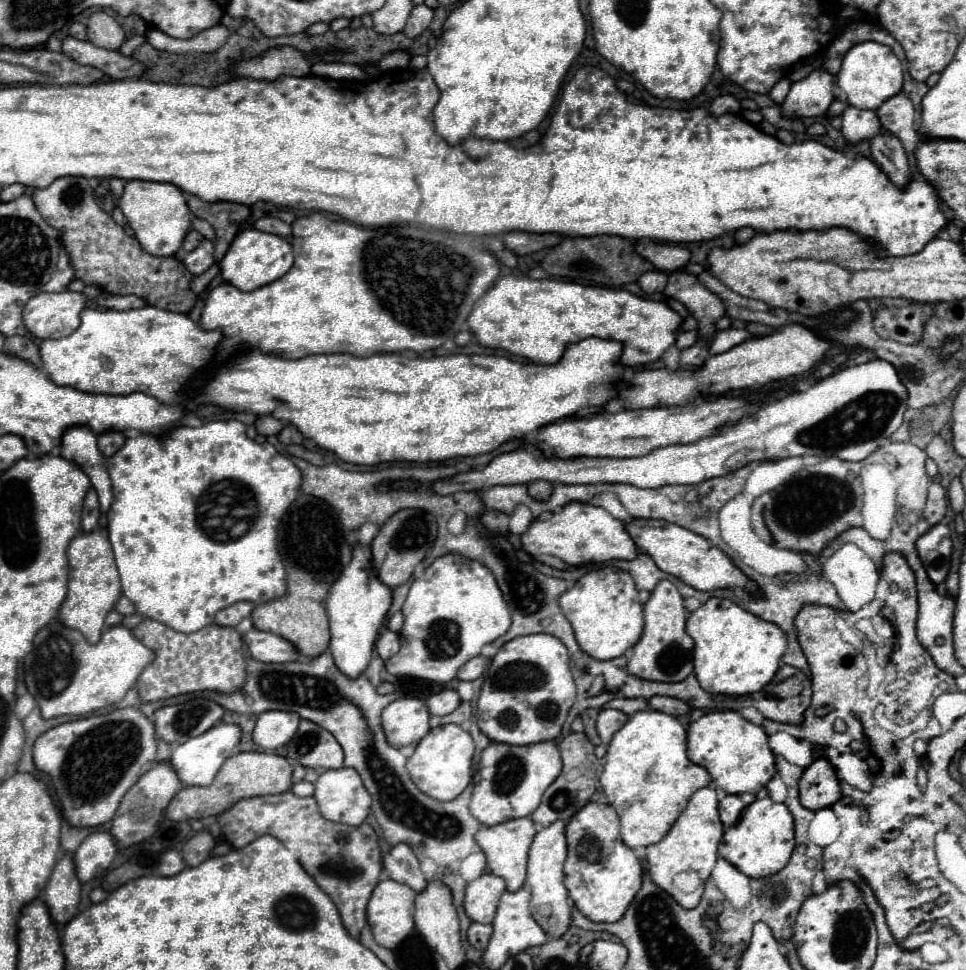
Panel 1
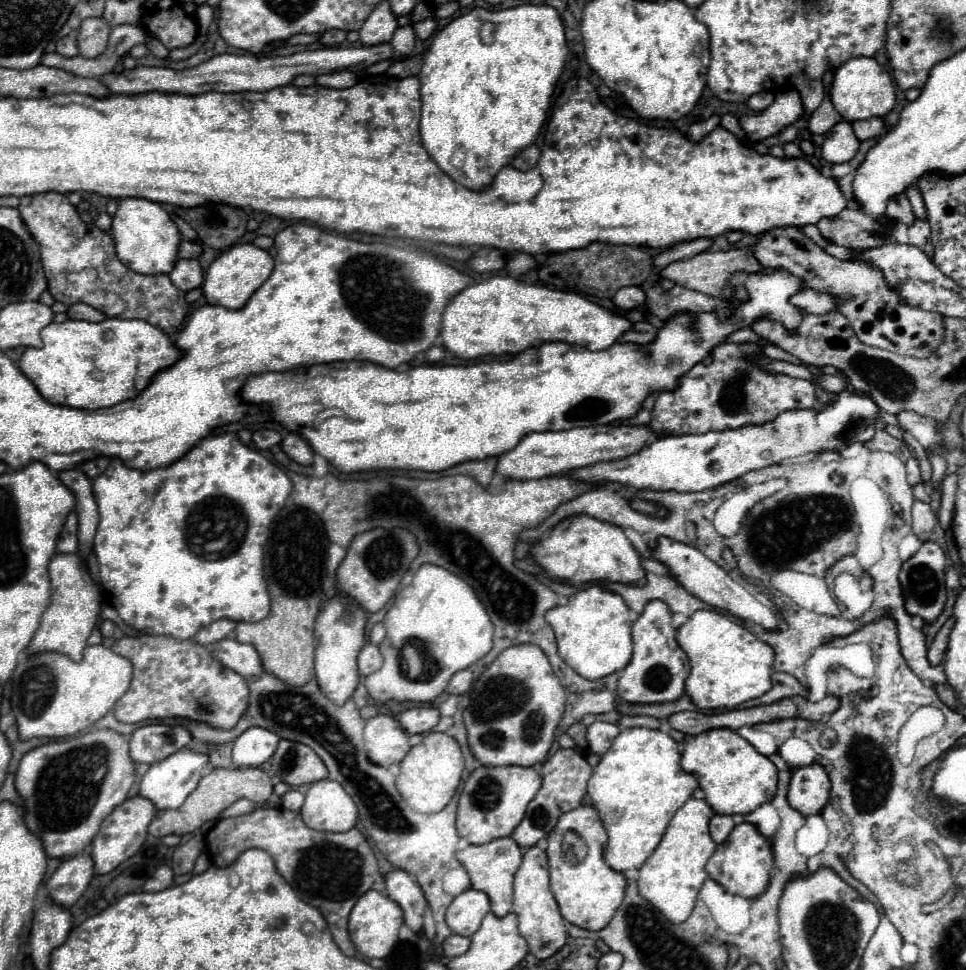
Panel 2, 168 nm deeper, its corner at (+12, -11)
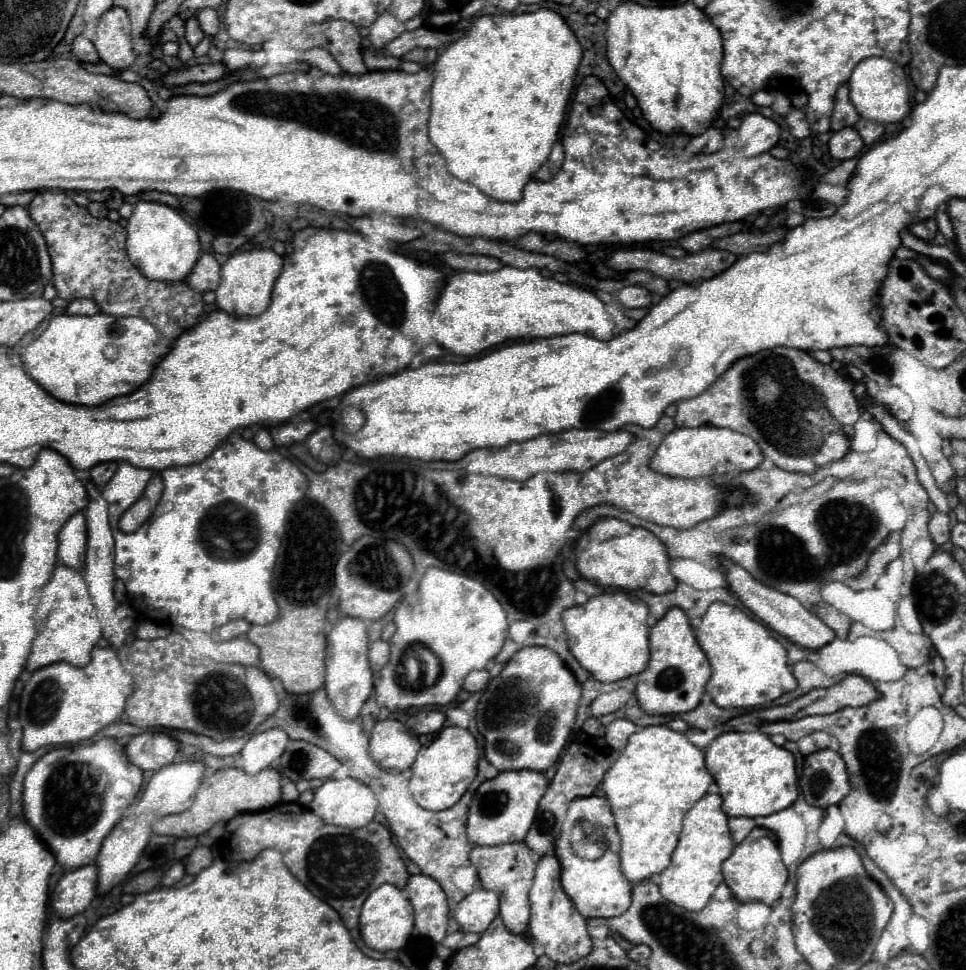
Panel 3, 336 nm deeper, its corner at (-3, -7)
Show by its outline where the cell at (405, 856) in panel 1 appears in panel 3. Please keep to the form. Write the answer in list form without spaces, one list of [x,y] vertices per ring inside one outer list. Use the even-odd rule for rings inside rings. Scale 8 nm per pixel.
[[[414,874],[408,878],[406,894],[414,906],[416,932],[440,944],[448,926],[448,904],[440,884],[426,874]]]

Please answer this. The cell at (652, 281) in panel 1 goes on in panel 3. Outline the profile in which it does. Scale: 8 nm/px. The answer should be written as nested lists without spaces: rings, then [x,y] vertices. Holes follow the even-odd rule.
[[[624,286],[618,292],[618,302],[624,308],[648,308],[652,304],[652,298],[644,286]]]

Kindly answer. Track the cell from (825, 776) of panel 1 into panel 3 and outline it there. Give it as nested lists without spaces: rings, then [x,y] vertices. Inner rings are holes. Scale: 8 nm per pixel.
[[[818,750],[810,754],[798,784],[806,802],[818,808],[834,806],[850,792],[846,764],[834,750]]]

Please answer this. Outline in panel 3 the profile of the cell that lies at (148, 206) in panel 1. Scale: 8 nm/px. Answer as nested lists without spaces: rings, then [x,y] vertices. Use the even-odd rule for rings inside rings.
[[[138,202],[127,220],[126,252],[132,264],[150,280],[186,280],[200,256],[200,242],[194,227],[179,210],[160,202]]]

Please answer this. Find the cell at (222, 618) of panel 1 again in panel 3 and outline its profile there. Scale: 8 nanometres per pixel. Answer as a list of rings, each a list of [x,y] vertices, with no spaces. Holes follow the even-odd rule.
[[[232,620],[232,622],[216,628],[214,630],[214,638],[216,640],[232,640],[236,636],[246,634],[248,628],[250,628],[250,622],[246,622],[246,620]]]

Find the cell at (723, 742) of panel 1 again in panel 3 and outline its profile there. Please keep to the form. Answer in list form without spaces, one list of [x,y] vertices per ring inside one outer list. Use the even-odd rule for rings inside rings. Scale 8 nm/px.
[[[728,730],[714,738],[706,748],[706,768],[720,786],[720,796],[724,798],[722,810],[728,816],[768,816],[792,806],[798,798],[794,756],[786,748],[776,746],[760,730]]]

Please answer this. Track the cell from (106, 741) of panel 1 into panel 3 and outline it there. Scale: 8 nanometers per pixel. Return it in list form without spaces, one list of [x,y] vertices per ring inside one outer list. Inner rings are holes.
[[[116,738],[90,744],[62,746],[44,754],[24,780],[24,816],[66,868],[92,864],[102,840],[120,822],[142,786],[142,770],[126,756],[126,746]]]

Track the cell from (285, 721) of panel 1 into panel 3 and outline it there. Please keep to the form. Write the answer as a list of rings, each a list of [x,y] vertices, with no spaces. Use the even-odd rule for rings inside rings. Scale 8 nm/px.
[[[270,728],[258,734],[252,734],[242,748],[242,768],[248,774],[256,774],[264,768],[268,768],[274,760],[278,760],[284,754],[284,748],[288,746],[290,738],[280,728]]]

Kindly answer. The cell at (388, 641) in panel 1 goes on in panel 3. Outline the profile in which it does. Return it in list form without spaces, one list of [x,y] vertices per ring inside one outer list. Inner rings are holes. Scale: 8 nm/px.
[[[384,640],[372,642],[368,658],[370,658],[370,668],[374,672],[378,672],[384,664],[388,664],[388,658],[390,658],[390,646],[388,646],[388,642],[384,642]]]

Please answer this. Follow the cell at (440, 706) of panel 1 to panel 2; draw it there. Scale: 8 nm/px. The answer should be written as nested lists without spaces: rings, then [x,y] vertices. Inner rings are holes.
[[[411,708],[405,710],[397,720],[401,724],[401,728],[405,728],[407,734],[425,734],[429,730],[433,730],[433,726],[437,726],[439,722],[439,710],[437,708]]]

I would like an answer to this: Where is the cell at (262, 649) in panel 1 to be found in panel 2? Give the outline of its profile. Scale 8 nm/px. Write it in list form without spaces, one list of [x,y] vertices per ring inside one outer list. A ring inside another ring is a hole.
[[[225,638],[217,644],[211,644],[209,652],[213,652],[213,656],[217,656],[217,660],[221,660],[221,664],[225,664],[225,668],[229,668],[245,678],[263,672],[261,658],[259,658],[257,650],[249,644],[241,644],[237,640]]]

